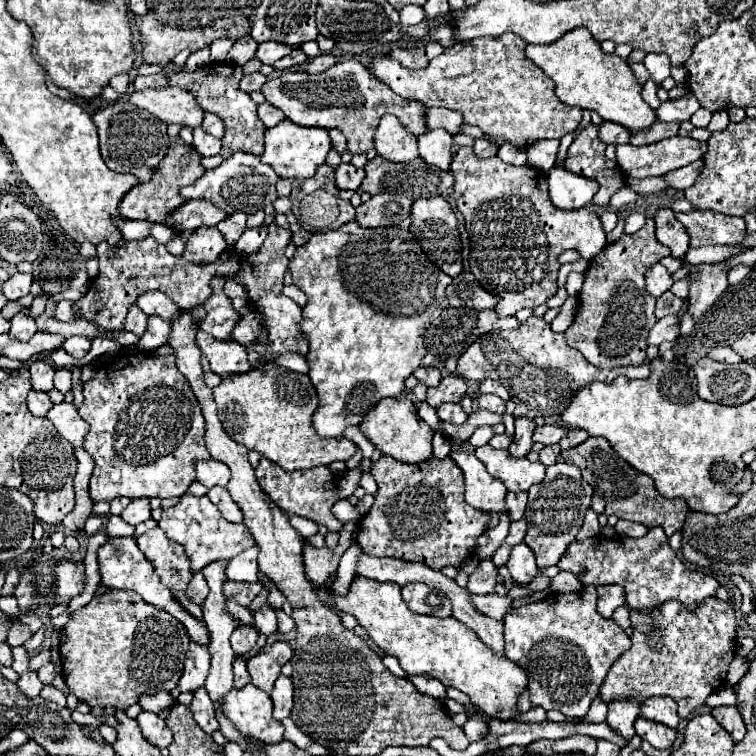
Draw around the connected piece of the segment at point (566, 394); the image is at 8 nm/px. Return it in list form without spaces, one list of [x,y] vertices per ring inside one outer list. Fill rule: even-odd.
[[[532,316],[528,322],[520,324],[514,330],[494,330],[478,338],[460,358],[458,358],[458,372],[466,380],[482,382],[492,378],[500,382],[504,388],[512,388],[512,400],[516,402],[514,416],[528,416],[536,418],[542,416],[550,424],[560,424],[560,412],[568,406],[574,392],[588,382],[604,382],[610,384],[616,376],[626,378],[646,378],[650,374],[650,366],[624,366],[616,370],[600,370],[588,364],[576,348],[556,348],[568,346],[564,334],[552,332],[550,324],[543,318]],[[526,378],[526,380],[524,380]]]

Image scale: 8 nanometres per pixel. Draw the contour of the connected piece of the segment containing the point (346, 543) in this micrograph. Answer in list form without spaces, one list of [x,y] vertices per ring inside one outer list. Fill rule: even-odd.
[[[348,522],[343,525],[339,532],[341,535],[338,544],[334,548],[312,548],[310,544],[304,544],[304,566],[308,578],[324,588],[328,580],[336,578],[336,568],[342,558],[342,554],[355,542],[356,531],[358,529],[356,522]]]

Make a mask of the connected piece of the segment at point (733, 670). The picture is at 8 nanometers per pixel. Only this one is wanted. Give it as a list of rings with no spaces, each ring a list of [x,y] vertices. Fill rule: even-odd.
[[[736,656],[732,662],[730,662],[730,670],[728,670],[728,684],[736,686],[740,682],[740,678],[748,672],[750,664],[748,664],[748,658],[746,656]]]

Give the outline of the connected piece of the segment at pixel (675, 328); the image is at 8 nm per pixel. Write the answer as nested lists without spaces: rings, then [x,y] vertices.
[[[666,316],[662,320],[658,320],[652,330],[650,330],[650,336],[648,336],[648,344],[660,344],[664,340],[670,340],[674,342],[676,338],[680,336],[680,324],[678,324],[678,318],[676,316]]]

